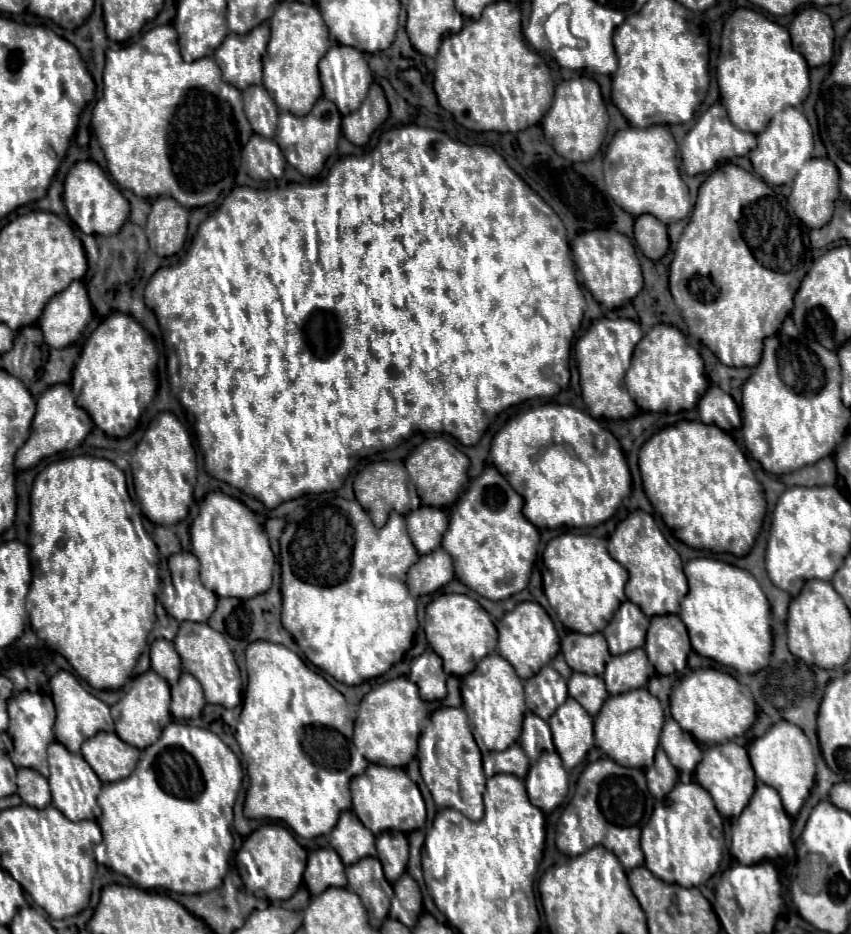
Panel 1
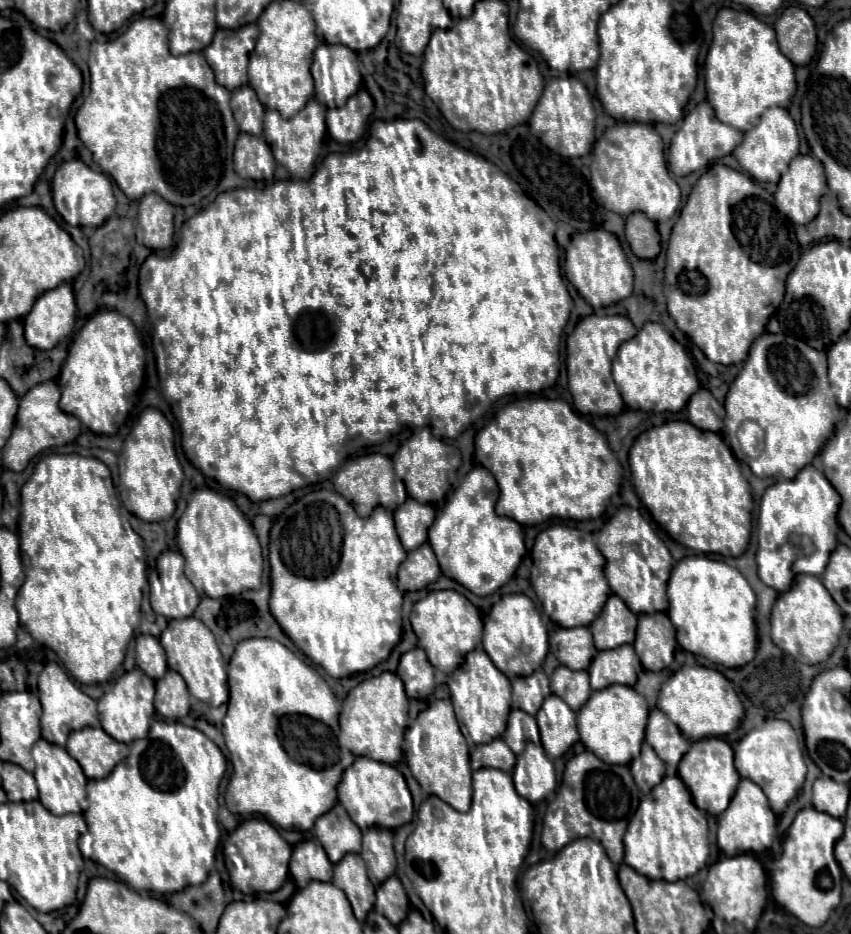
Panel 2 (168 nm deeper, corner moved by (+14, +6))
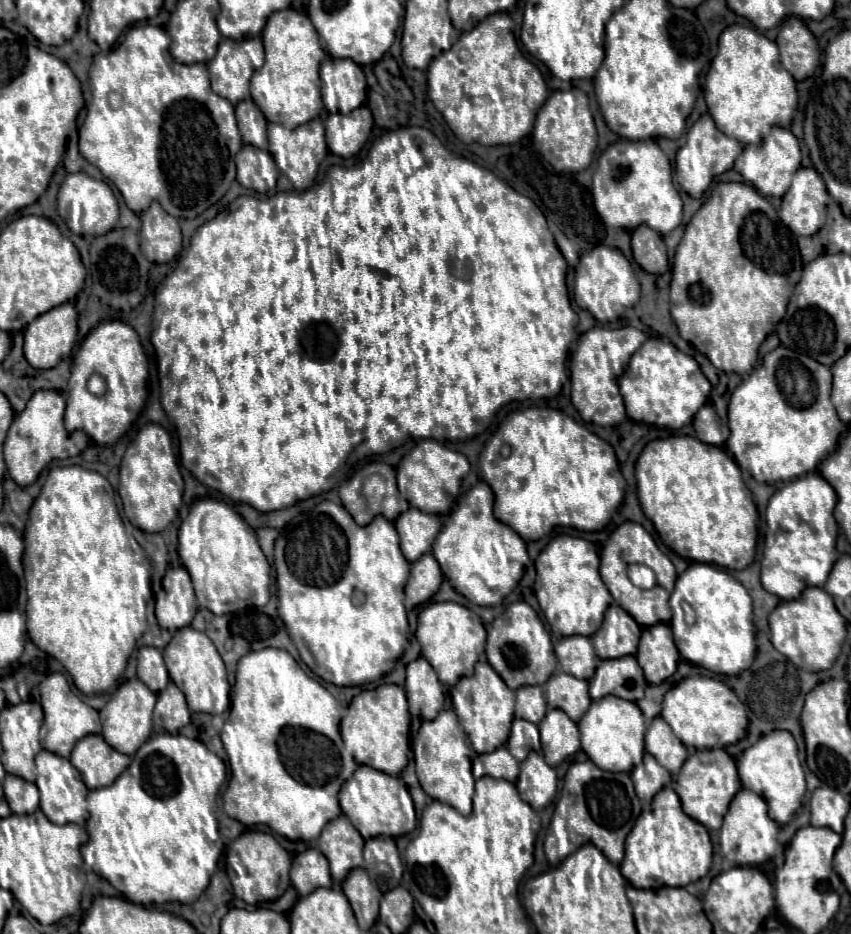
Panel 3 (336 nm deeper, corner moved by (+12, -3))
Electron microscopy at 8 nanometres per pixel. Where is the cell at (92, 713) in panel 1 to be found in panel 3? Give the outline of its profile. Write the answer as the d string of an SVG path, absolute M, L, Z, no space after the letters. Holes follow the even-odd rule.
M50 673L40 683L40 704L44 709L44 725L42 725L42 735L40 735L42 747L56 755L70 757L72 747L76 745L78 739L82 739L86 735L102 733L98 711L88 707L86 703L82 703L76 697L76 693L70 689L70 685L62 673Z

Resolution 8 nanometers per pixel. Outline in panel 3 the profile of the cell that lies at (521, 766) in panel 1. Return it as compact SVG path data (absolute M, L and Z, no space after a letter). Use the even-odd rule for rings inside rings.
M500 747L492 753L478 755L472 763L472 773L474 773L476 779L490 775L490 777L496 777L496 779L516 781L520 767L518 767L518 761L510 755L510 751L506 747Z

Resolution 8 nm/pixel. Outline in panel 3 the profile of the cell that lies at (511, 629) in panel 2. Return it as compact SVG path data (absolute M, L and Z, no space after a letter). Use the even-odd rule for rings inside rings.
M526 601L512 603L500 617L492 621L488 629L486 657L510 689L518 689L522 685L544 685L556 669L556 655L550 635L536 611Z

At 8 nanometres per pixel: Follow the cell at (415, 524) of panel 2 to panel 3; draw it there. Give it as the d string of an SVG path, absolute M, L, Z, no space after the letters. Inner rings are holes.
M414 507L404 511L394 521L394 525L400 535L402 553L410 563L430 551L440 527L442 527L438 515L426 515Z

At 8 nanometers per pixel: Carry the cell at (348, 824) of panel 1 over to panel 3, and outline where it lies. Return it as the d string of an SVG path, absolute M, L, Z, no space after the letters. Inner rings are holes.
M340 815L324 827L318 839L318 849L330 863L334 883L342 883L352 869L364 867L362 847L364 839L358 835L358 831L354 831L354 825L346 819L346 815Z

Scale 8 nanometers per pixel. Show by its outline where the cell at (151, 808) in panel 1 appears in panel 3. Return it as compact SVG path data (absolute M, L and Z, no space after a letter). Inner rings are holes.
M166 733L150 737L132 757L132 765L112 785L88 793L90 819L86 829L89 839L81 848L84 864L118 889L128 901L138 905L152 907L168 901L196 901L208 887L224 851L214 805L227 779L226 774L222 759L196 739Z

